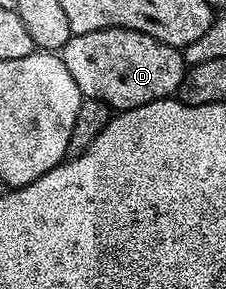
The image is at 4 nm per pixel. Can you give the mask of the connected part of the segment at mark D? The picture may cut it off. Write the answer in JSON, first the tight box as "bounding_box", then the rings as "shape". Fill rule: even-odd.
{"bounding_box":[62,28,186,112],"shape":[[[122,28],[73,34],[64,45],[62,57],[81,95],[104,102],[116,112],[173,97],[186,69],[184,55],[177,47]]]}

